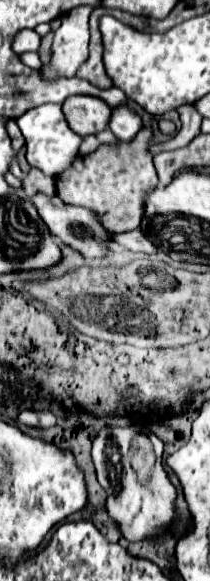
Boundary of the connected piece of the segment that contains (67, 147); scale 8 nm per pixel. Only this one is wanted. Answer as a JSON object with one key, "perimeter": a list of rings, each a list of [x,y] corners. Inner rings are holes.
{"perimeter":[[[43,104],[43,106],[27,110],[21,118],[17,118],[17,126],[27,140],[27,144],[25,144],[27,146],[27,162],[33,168],[39,168],[45,176],[57,176],[77,156],[81,136],[75,134],[67,126],[67,120],[61,112],[61,104]]]}

